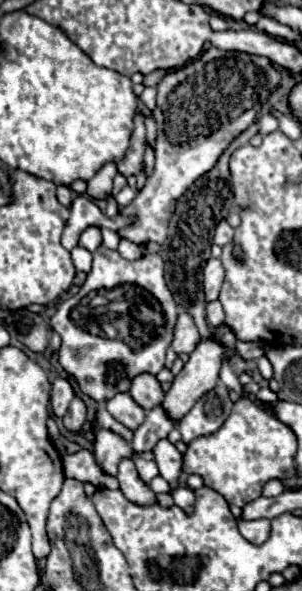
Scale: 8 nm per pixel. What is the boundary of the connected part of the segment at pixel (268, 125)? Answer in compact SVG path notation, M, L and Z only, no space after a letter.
M261 115L257 119L257 123L259 123L259 133L261 135L267 135L271 131L277 131L277 119L273 115Z

